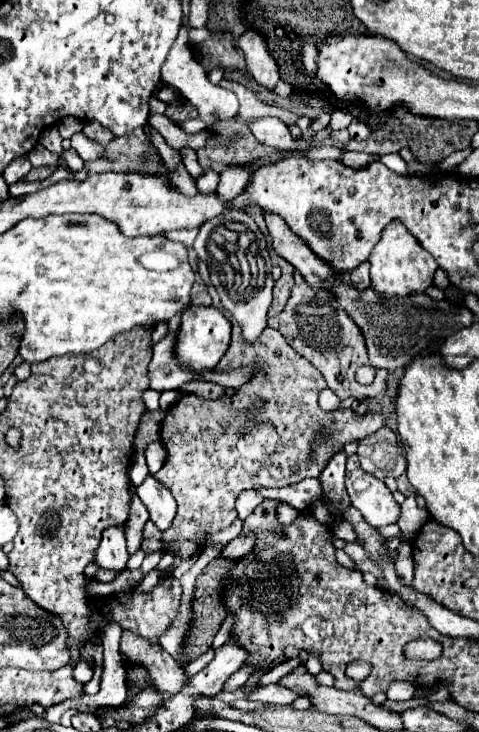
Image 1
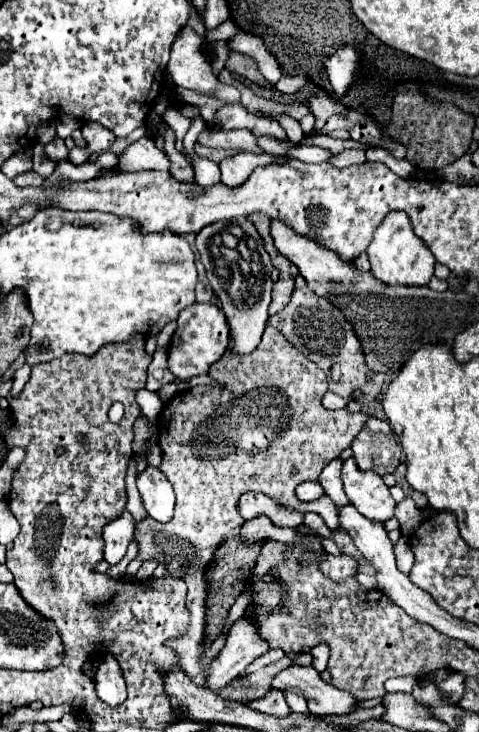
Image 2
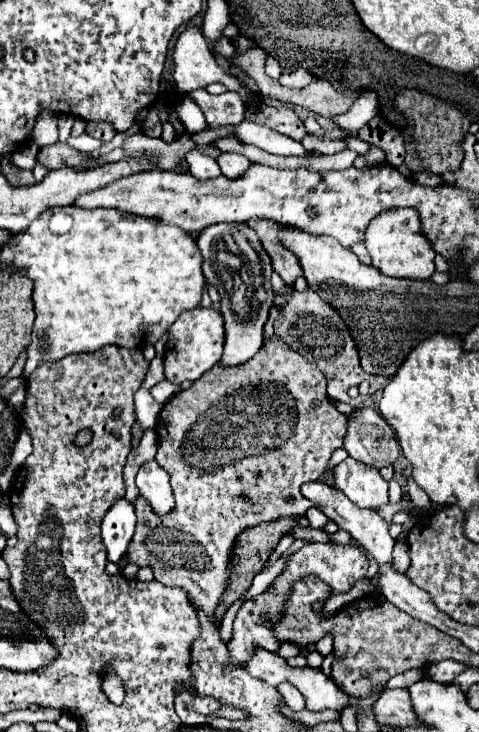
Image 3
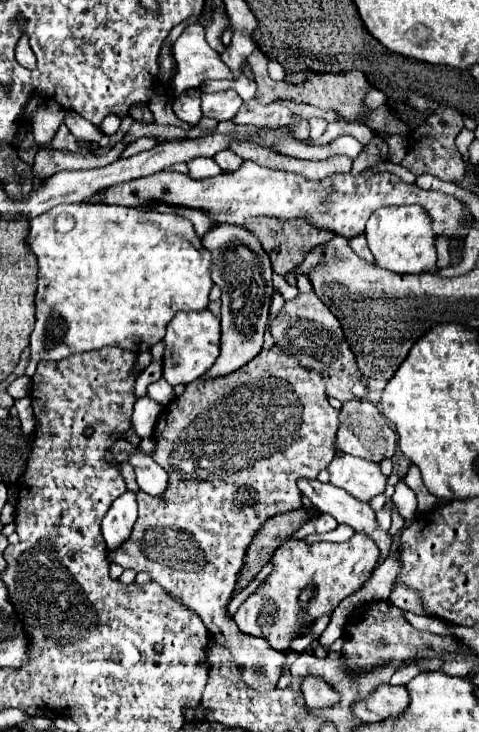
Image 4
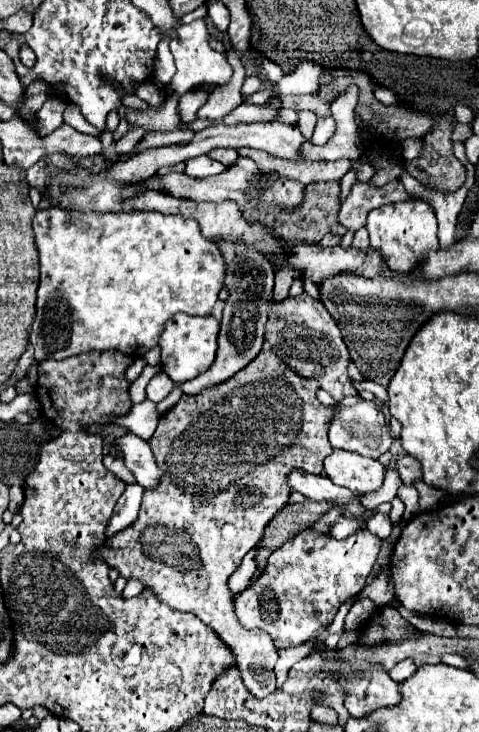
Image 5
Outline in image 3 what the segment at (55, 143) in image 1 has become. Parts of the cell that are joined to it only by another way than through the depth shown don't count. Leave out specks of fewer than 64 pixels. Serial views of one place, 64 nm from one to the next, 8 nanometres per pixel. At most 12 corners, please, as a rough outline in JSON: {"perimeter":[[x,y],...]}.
{"perimeter":[[66,142],[40,148],[38,160],[50,170],[82,166],[90,156]]}

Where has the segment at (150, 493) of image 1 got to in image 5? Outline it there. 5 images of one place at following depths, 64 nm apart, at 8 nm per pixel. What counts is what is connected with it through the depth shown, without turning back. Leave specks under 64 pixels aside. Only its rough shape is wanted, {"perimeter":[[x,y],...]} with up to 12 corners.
{"perimeter":[[128,432],[112,454],[142,488],[156,488],[162,478],[146,440]]}

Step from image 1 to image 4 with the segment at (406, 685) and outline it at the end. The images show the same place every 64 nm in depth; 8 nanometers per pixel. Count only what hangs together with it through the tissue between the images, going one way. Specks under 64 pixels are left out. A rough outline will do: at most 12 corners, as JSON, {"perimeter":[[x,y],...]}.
{"perimeter":[[416,664],[394,672],[390,684],[406,686],[416,676]]}

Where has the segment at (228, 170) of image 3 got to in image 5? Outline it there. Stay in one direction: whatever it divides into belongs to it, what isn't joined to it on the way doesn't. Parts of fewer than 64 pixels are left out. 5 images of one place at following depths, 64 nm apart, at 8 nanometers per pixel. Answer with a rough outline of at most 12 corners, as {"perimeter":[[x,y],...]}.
{"perimeter":[[216,148],[208,156],[230,168],[238,160],[232,148]]}

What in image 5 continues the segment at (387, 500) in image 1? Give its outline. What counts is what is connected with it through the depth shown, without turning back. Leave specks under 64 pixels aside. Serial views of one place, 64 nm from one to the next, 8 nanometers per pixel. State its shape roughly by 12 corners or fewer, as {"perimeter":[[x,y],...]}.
{"perimeter":[[334,450],[324,470],[336,486],[374,492],[384,482],[378,460]]}

